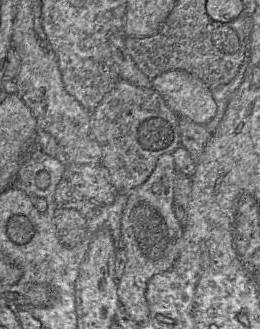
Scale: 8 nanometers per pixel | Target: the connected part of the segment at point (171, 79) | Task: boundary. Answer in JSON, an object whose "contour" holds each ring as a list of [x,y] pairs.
{"contour":[[[184,70],[164,72],[155,77],[151,85],[177,116],[201,125],[215,116],[216,103],[210,88]]]}

